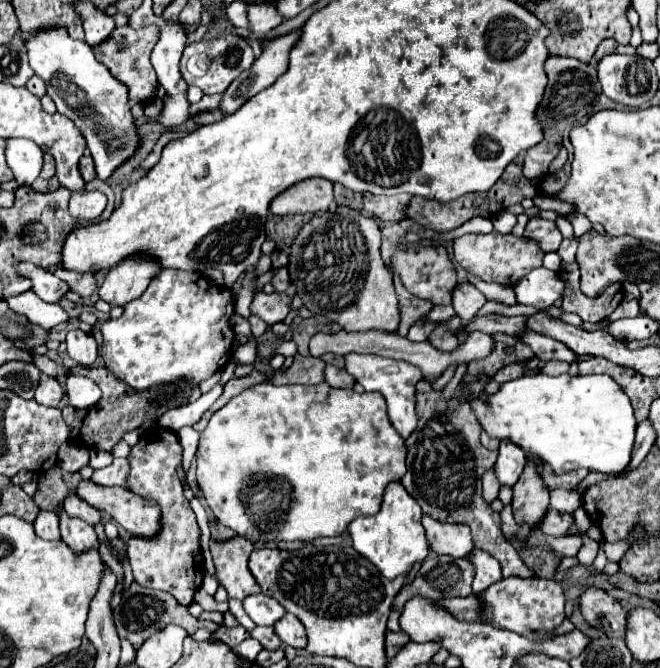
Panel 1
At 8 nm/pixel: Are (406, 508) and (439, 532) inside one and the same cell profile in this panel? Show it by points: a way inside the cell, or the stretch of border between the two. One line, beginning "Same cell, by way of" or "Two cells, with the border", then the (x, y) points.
Two cells, with the border (423, 515), (422, 523), (425, 529), (426, 539), (428, 540), (428, 545), (431, 551)

